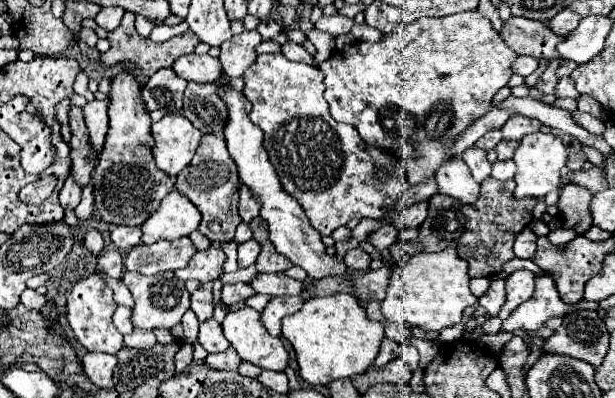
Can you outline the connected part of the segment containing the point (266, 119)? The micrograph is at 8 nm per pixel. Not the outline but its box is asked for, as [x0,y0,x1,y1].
[243,55,407,235]

